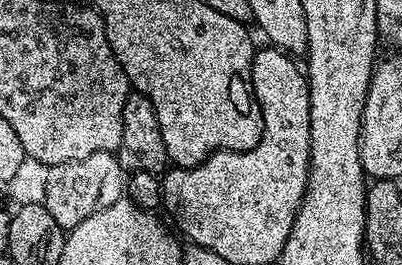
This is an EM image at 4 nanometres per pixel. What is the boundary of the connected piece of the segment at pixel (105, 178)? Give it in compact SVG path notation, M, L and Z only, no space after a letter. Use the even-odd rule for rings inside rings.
M93 152L93 156L85 156L76 162L50 167L46 174L41 201L49 208L53 220L57 220L57 224L61 224L67 232L81 224L81 220L93 216L93 212L109 208L109 204L125 194L125 172L112 152Z

